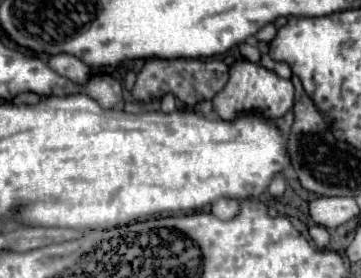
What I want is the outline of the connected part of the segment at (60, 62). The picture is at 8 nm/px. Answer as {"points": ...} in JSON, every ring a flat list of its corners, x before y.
{"points":[[53,55,49,57,49,67,59,75,67,77,69,81,73,81,75,85,85,85,91,77,89,67,73,55]]}

